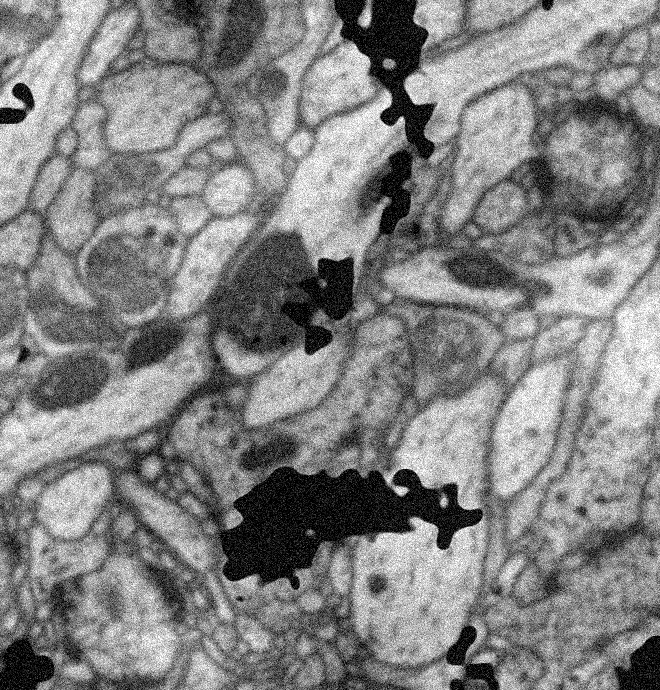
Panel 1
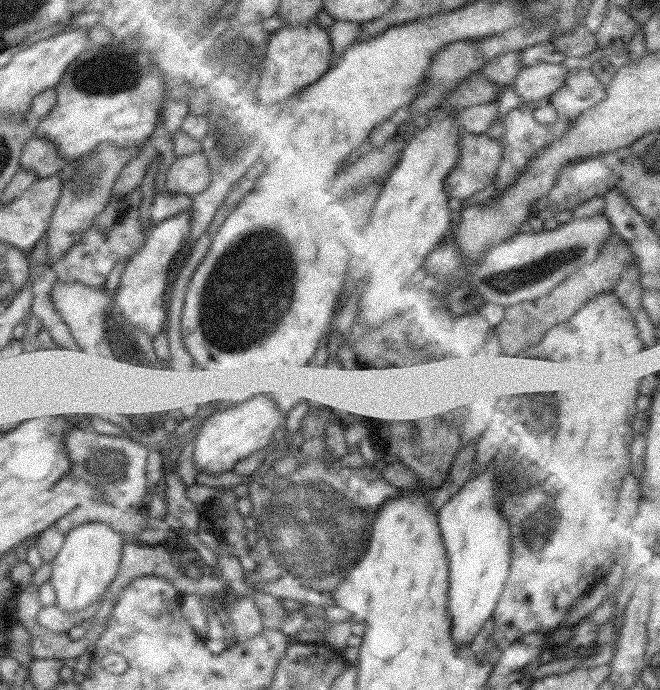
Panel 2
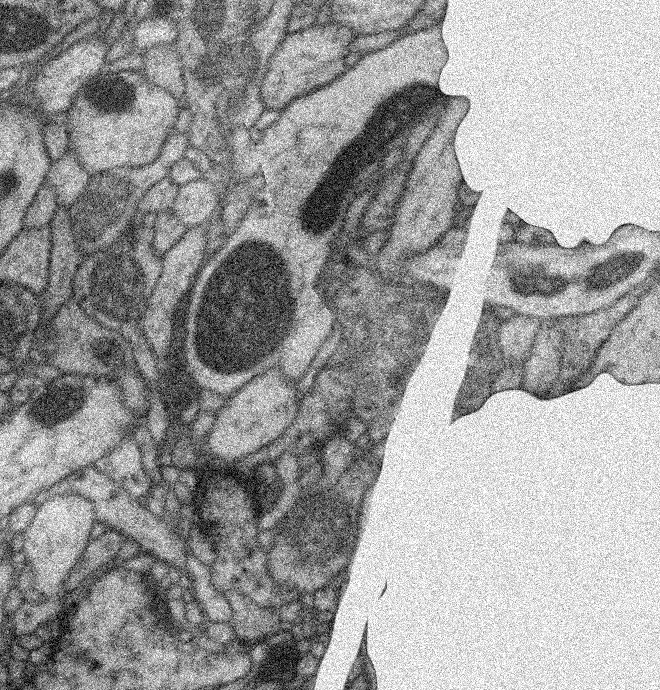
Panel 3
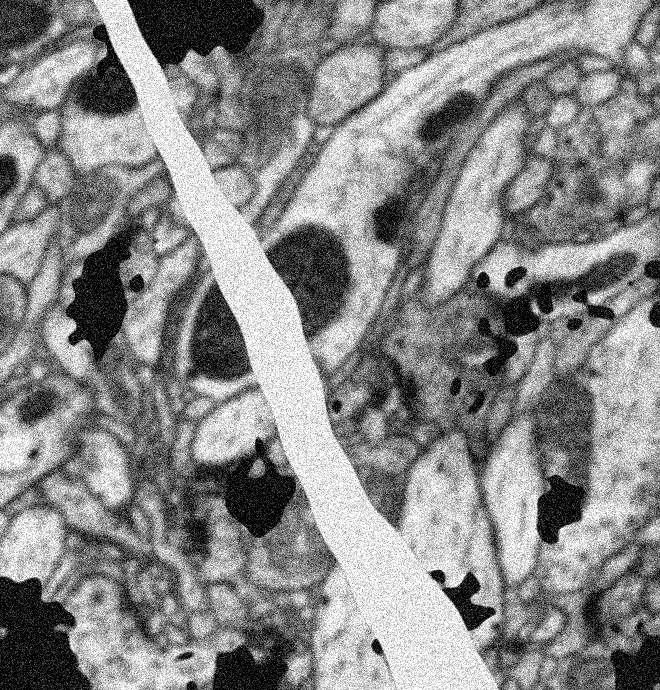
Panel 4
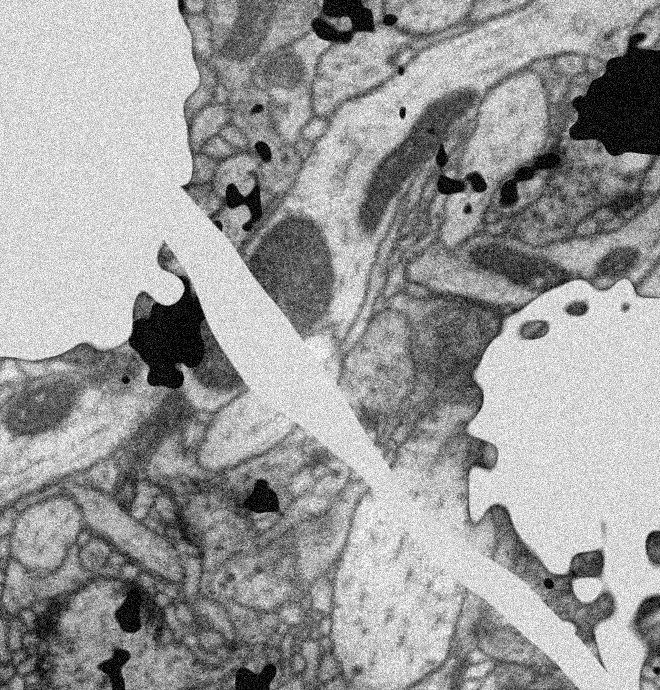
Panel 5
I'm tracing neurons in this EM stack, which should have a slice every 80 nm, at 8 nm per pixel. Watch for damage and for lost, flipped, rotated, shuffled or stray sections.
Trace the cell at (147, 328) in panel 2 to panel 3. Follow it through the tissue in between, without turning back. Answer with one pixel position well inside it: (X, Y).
(178, 267)

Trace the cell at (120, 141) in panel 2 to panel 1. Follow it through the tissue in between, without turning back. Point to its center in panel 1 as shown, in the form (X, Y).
(147, 105)

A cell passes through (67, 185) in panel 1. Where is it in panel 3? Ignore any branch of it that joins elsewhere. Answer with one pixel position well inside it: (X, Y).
(65, 257)

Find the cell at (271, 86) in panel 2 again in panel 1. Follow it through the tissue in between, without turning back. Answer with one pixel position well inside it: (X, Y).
(348, 77)

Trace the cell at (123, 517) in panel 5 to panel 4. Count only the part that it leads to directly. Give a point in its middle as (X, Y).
(81, 511)

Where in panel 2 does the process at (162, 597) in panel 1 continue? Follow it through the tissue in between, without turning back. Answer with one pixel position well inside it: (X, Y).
(169, 672)

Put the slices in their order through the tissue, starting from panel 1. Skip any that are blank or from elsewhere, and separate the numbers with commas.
1, 5, 3, 4, 2

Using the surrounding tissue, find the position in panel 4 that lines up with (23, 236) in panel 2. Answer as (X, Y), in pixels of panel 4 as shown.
(27, 270)

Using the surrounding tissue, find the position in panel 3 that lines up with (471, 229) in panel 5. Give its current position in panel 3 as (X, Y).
(439, 221)

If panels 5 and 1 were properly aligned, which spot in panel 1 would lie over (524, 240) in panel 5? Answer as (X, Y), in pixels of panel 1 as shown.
(509, 254)

